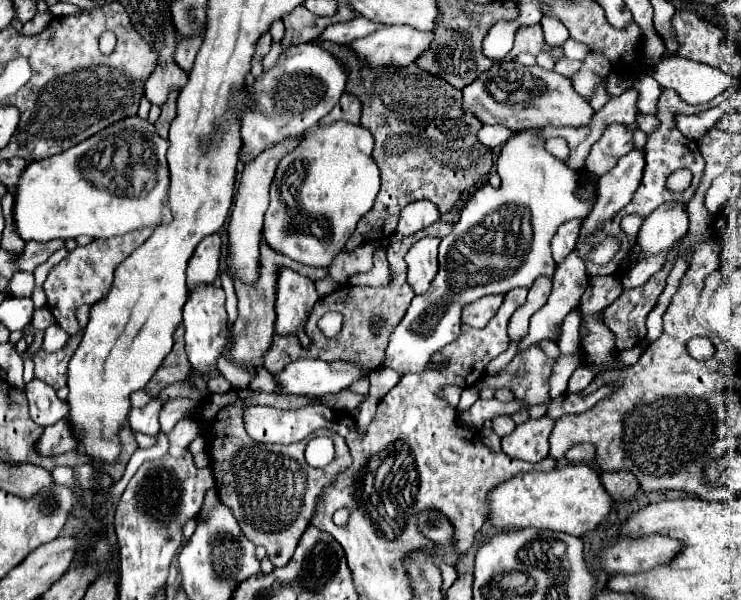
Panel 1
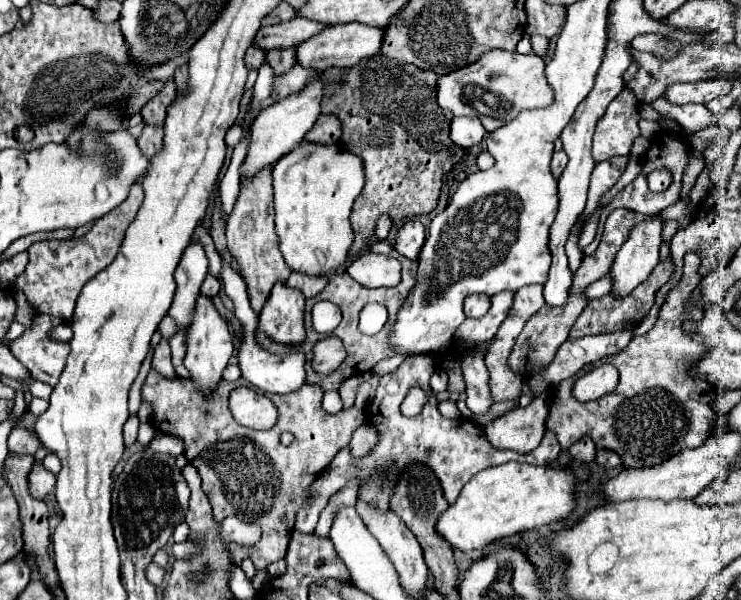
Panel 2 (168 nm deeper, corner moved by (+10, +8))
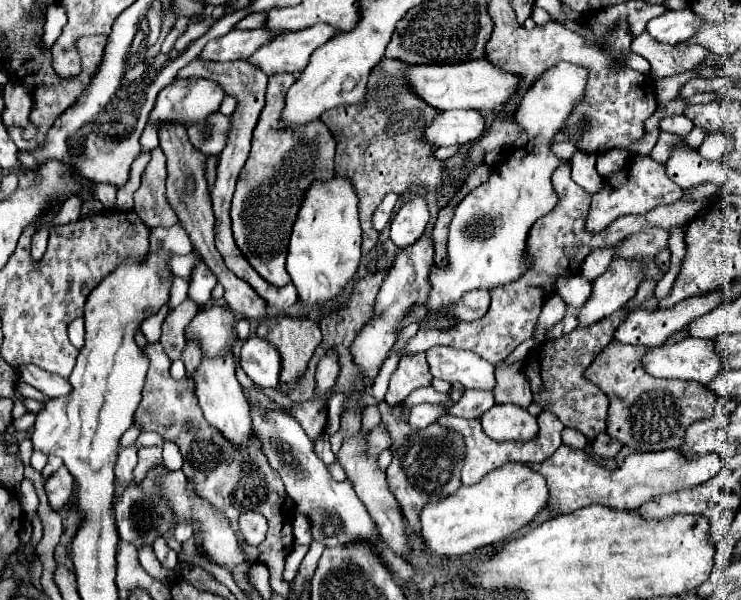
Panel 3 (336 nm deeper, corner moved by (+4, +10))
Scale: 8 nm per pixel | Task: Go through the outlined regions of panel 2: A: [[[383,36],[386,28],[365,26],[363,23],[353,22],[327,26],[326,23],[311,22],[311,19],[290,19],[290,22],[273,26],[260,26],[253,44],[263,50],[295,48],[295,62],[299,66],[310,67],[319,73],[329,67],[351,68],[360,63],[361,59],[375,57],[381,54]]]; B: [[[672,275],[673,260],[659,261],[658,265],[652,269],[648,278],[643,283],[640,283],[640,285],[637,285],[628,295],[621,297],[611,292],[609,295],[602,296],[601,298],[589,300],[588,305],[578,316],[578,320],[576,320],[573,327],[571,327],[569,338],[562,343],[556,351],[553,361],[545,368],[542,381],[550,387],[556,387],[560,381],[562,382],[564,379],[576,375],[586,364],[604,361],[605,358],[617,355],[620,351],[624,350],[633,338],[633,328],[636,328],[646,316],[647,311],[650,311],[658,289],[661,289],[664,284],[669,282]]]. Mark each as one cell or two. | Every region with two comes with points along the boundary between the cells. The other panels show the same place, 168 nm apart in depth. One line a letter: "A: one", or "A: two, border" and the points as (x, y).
A: two, border (327, 26), (299, 42), (294, 47)
B: two, border (632, 328), (626, 327), (613, 332), (569, 338)

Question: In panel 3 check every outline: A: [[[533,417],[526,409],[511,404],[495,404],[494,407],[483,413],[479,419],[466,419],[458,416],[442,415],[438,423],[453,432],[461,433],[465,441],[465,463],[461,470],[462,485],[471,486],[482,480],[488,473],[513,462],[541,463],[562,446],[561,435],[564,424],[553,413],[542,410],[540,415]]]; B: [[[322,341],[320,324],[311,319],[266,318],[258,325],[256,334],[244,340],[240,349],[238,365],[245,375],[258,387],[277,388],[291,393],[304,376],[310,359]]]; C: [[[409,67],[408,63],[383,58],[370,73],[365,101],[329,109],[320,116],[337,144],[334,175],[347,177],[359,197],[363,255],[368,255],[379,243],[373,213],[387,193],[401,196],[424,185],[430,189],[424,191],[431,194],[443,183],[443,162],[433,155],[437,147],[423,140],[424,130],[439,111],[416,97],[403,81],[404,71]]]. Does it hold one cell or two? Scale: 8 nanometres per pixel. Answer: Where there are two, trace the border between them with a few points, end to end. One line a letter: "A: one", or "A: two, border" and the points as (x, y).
A: two, border (538, 418), (537, 433), (530, 440), (521, 441), (493, 440), (483, 432), (479, 419)
B: two, border (255, 335), (271, 343), (279, 355), (278, 388)
C: one

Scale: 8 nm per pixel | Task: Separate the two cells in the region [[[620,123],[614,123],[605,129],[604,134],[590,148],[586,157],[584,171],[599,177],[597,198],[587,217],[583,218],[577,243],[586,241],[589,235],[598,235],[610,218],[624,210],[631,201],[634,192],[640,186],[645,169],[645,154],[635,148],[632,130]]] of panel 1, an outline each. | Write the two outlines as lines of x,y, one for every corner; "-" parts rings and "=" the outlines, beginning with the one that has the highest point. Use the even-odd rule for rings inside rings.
620,123
605,129
604,134
590,148
584,171
596,174
599,178
613,169
619,159
635,148
632,130
=
634,148
631,153
619,159
613,169
610,169
608,173
605,173
599,178
595,204
593,204
589,215
583,218
577,243
586,241
586,237
589,235
598,235
600,230
603,229
602,225
606,224
614,215
619,214
620,210
624,210
624,207
628,205
634,192
640,186
644,169
645,154
643,151

